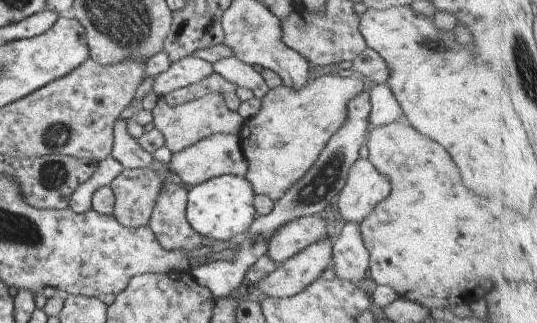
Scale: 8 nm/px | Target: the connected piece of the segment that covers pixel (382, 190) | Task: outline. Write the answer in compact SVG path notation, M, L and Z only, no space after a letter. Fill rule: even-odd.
M368 159L353 163L345 187L339 193L338 206L342 221L361 225L375 206L391 193L391 183Z

